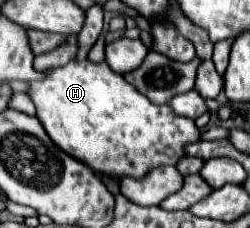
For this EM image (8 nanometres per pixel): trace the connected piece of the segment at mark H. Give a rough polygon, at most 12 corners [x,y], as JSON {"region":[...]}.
{"region":[[105,62],[29,82],[63,152],[109,178],[201,138]]}

